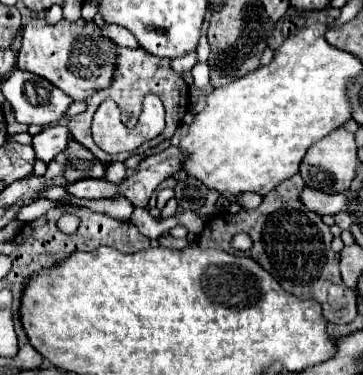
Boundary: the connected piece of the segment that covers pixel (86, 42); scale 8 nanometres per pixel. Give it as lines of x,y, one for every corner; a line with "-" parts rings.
34,17
22,29
22,47
18,51
16,67
52,81
66,95
78,101
88,99
96,91
112,85
116,59
118,45
102,35
102,27
96,25
96,21
84,21
80,17
78,21
60,19
58,23
50,25
46,19

